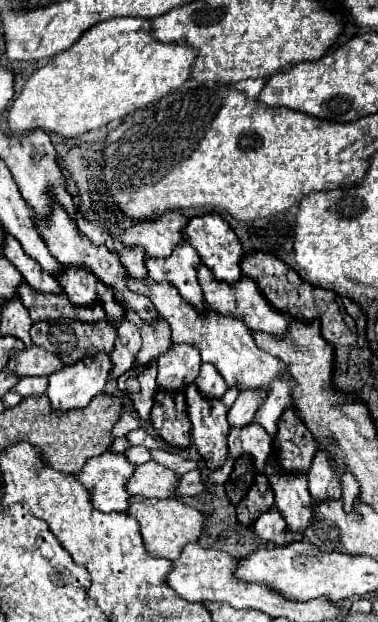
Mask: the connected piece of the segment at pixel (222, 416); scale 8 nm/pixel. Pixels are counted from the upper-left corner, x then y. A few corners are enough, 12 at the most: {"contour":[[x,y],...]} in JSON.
{"contour":[[185,396],[193,444],[209,470],[227,460],[227,408]]}

